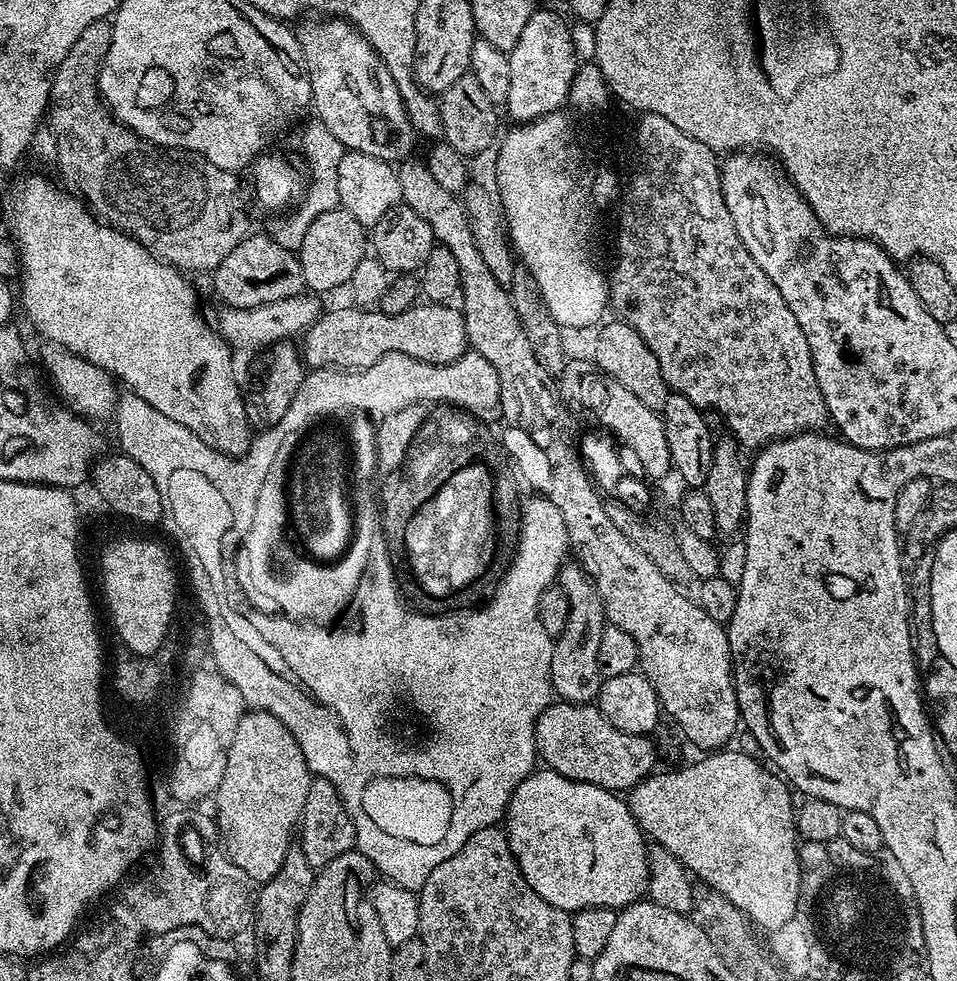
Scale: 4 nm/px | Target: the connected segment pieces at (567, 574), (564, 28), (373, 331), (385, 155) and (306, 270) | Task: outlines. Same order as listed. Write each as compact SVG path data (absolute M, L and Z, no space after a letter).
M568 562L561 567L558 586L570 602L570 614L566 618L562 634L555 637L552 645L550 662L552 690L561 701L569 704L591 704L600 692L602 679L598 646L602 646L602 634L606 627L604 603L592 584L592 579L585 574L579 563Z
M544 6L537 7L530 14L530 22L522 29L518 38L518 46L508 53L510 62L510 94L506 94L506 111L513 116L513 121L528 124L531 120L542 118L551 112L559 112L568 104L570 86L574 82L574 74L578 67L576 60L576 44L572 41L572 32L568 24L556 12Z
M416 302L404 313L391 316L364 306L324 310L303 333L302 355L309 369L359 370L374 366L386 354L397 352L427 364L453 364L469 351L466 322L459 307Z
M343 18L305 20L308 21L296 33L307 64L316 120L349 152L370 154L370 158L389 162L402 159L404 144L411 142L414 129L386 62L355 24Z
M342 207L320 214L310 222L298 251L305 289L316 294L325 294L324 292L332 292L343 284L345 287L351 281L358 262L366 258L369 248L369 233L365 225L360 224L358 218L354 218L354 214L350 214Z

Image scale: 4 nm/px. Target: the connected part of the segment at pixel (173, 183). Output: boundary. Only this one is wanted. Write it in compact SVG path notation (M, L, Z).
M107 19L90 22L90 26L86 26L86 30L82 30L82 34L78 34L78 42L74 42L74 46L70 46L70 54L66 54L66 58L62 58L62 66L58 66L58 70L54 74L50 98L48 99L46 124L57 139L57 150L54 153L56 164L60 167L61 174L77 188L73 189L79 193L84 203L104 223L111 224L113 228L119 228L126 235L134 237L143 248L148 248L160 260L165 260L167 264L173 264L185 273L205 272L205 274L211 274L216 271L216 268L222 262L222 258L226 258L226 254L230 254L230 250L234 250L234 246L238 246L238 242L242 242L250 232L250 228L248 228L248 208L244 205L243 194L240 193L241 177L235 172L222 170L222 166L214 166L214 162L210 162L204 156L199 156L197 152L191 152L185 148L162 148L159 144L151 144L149 140L144 140L137 132L127 128L122 121L113 116L112 111L104 103L104 99L100 97L100 67L106 58L106 50L110 50L111 41L112 26Z

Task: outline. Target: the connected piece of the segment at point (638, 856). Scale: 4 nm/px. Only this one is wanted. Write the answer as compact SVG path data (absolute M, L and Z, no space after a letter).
M544 766L539 770L533 770L528 777L514 790L514 794L508 803L506 813L506 831L508 834L508 845L522 870L522 878L530 882L530 890L538 894L538 898L546 898L550 906L558 906L558 910L575 914L584 908L610 908L619 910L628 904L634 904L641 899L648 891L648 849L649 841L646 839L644 832L638 826L634 814L630 814L627 799L621 798L615 792L608 792L598 784L587 784L566 778L562 774L553 772L551 768Z

